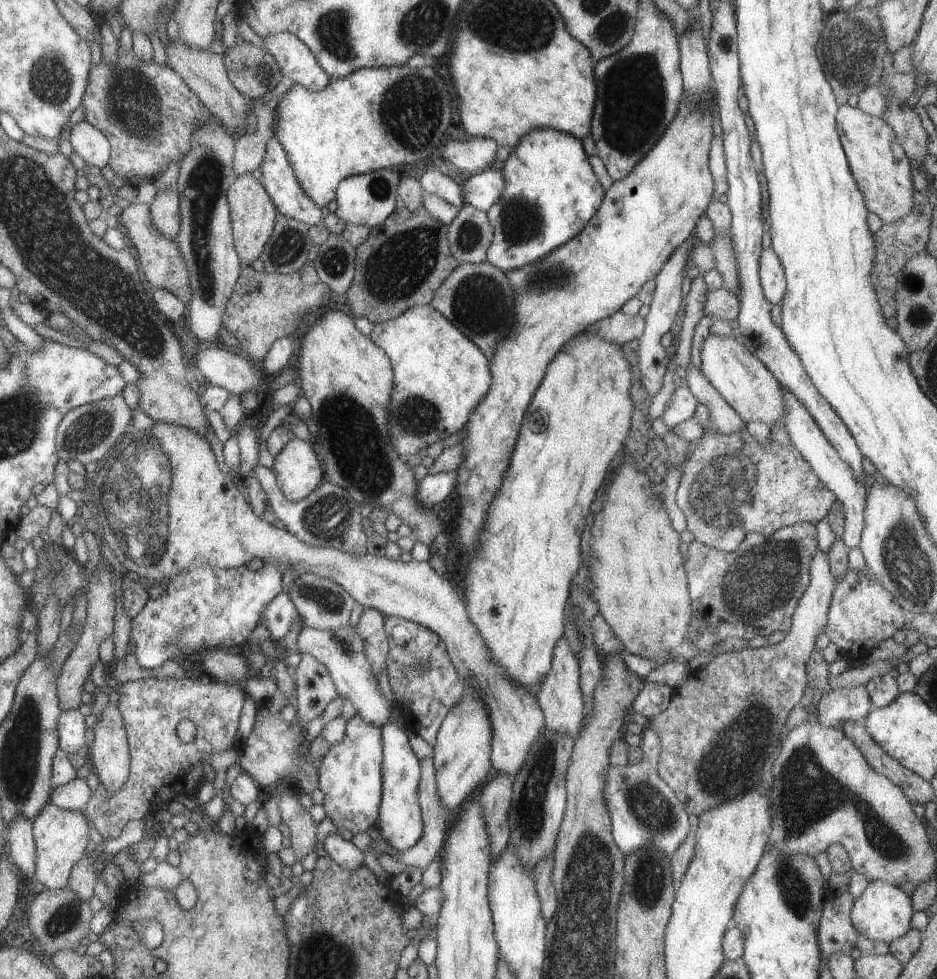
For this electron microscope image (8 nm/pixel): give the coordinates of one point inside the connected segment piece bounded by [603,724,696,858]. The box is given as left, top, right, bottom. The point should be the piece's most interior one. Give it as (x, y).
(643, 810)

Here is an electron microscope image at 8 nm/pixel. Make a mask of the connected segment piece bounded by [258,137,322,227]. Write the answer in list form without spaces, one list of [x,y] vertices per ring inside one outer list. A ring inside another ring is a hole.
[[[271,137],[267,140],[267,144],[265,144],[265,156],[263,156],[263,160],[259,162],[258,168],[262,174],[260,178],[261,186],[265,188],[267,196],[271,198],[275,210],[277,210],[280,215],[298,220],[308,227],[322,220],[321,212],[319,211],[320,208],[317,208],[317,206],[305,196],[305,192],[301,190],[299,182],[295,180],[293,170],[291,170],[289,162],[287,162],[285,152],[283,152],[281,144],[277,142],[277,138]]]

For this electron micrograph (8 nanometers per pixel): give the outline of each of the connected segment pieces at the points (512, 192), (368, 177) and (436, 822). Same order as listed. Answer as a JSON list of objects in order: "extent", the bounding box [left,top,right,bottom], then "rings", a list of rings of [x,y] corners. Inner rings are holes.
[{"extent":[485,128,605,273],"rings":[[[535,128],[527,130],[527,134],[517,142],[517,146],[511,148],[499,170],[505,186],[501,190],[499,200],[485,210],[489,226],[493,230],[486,252],[486,261],[489,264],[504,273],[513,268],[521,268],[529,262],[539,261],[541,256],[545,256],[545,252],[551,252],[553,248],[565,244],[585,228],[585,224],[599,208],[605,189],[599,184],[581,143],[567,132],[559,132],[553,128]]]},{"extent":[335,168,399,227],"rings":[[[383,168],[342,178],[335,188],[335,216],[346,223],[373,227],[380,225],[398,207],[399,170]]]},{"extent":[391,757,456,870],"rings":[[[432,757],[419,759],[419,768],[420,778],[419,784],[417,784],[417,796],[419,808],[421,809],[421,818],[423,819],[423,834],[421,834],[421,838],[419,838],[411,848],[408,848],[405,851],[396,852],[391,858],[399,862],[399,864],[403,864],[403,866],[425,870],[427,864],[439,854],[441,847],[443,847],[445,838],[447,838],[447,832],[449,832],[451,824],[455,822],[456,810],[454,811],[445,808],[445,806],[439,802],[437,794],[435,794],[435,777]]]}]

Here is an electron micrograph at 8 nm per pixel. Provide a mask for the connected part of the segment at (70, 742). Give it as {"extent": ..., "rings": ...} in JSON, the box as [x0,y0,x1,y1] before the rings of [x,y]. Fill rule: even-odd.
{"extent":[57,709,85,754],"rings":[[[78,709],[62,711],[57,716],[58,748],[66,754],[85,752],[85,720],[83,717]]]}

